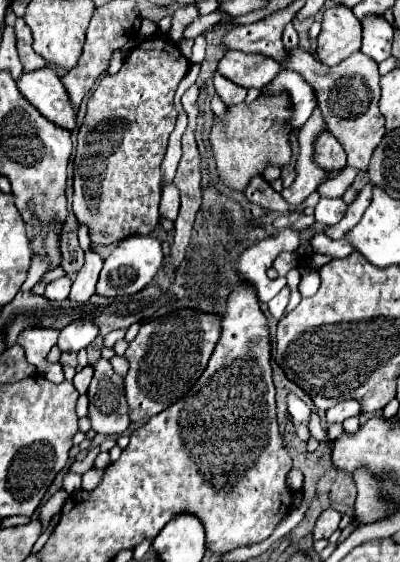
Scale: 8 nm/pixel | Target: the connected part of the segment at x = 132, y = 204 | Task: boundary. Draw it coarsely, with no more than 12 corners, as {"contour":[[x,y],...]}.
{"contour":[[157,33],[89,97],[73,213],[93,245],[159,223],[189,61]]}

